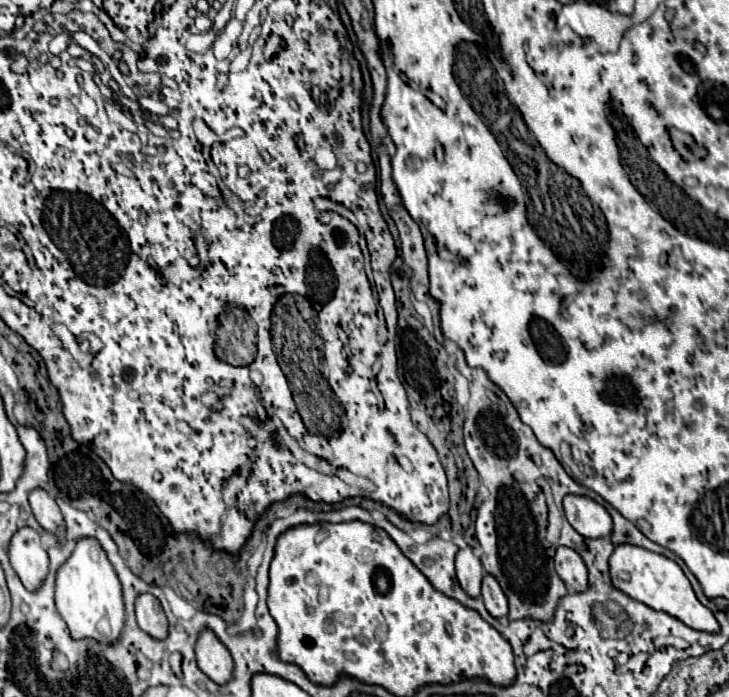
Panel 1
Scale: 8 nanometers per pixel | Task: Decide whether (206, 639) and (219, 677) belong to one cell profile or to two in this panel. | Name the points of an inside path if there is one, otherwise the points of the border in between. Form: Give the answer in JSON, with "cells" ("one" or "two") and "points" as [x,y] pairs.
{"cells":"one","points":[[222,670]]}

